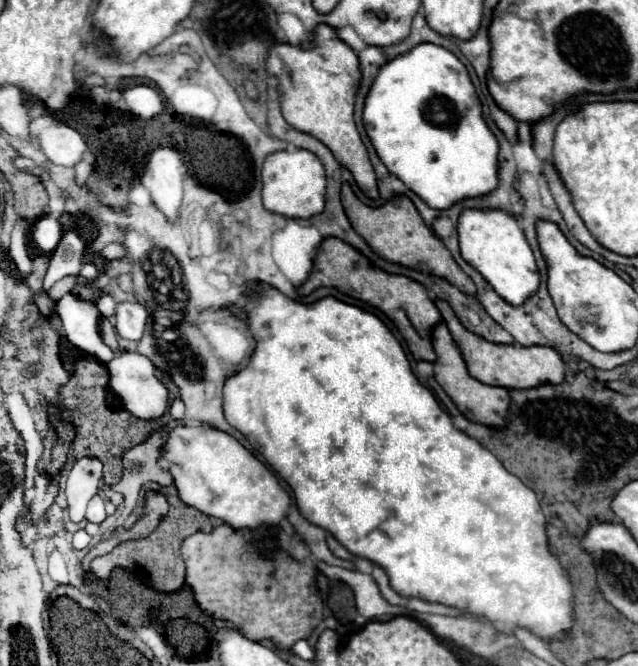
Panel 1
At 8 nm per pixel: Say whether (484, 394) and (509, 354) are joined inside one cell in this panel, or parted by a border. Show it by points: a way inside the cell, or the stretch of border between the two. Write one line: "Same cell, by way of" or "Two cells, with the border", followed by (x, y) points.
Two cells, with the border (443, 322), (447, 324), (449, 331), (460, 347), (469, 373), (475, 379), (481, 381), (481, 383), (495, 387), (504, 387), (509, 390)

